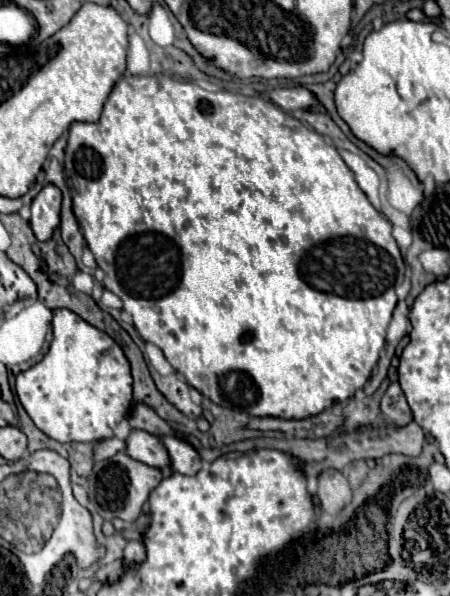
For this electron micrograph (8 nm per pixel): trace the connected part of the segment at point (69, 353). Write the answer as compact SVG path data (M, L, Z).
M68 308L54 310L52 318L52 342L46 356L16 376L16 392L34 420L34 424L50 438L58 442L96 442L112 438L116 426L128 416L132 408L132 374L130 362L124 350L106 332L90 326L78 314Z

